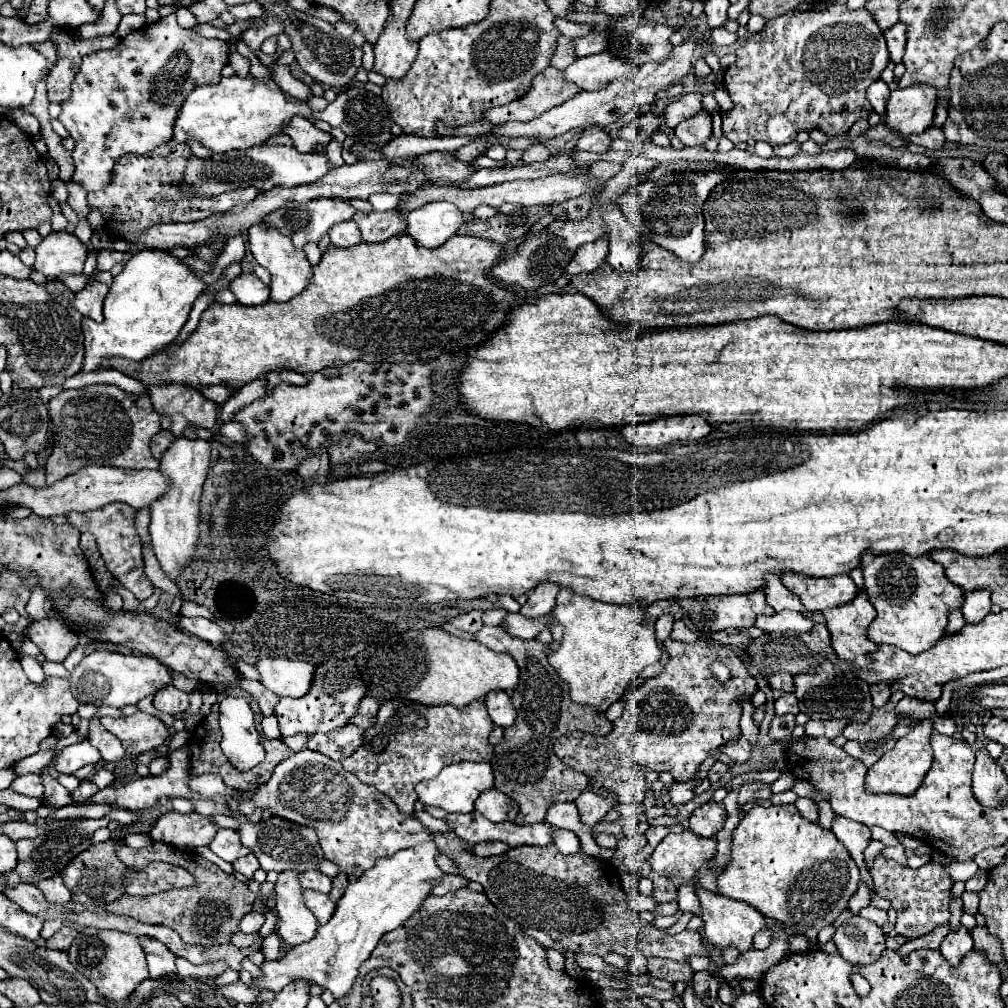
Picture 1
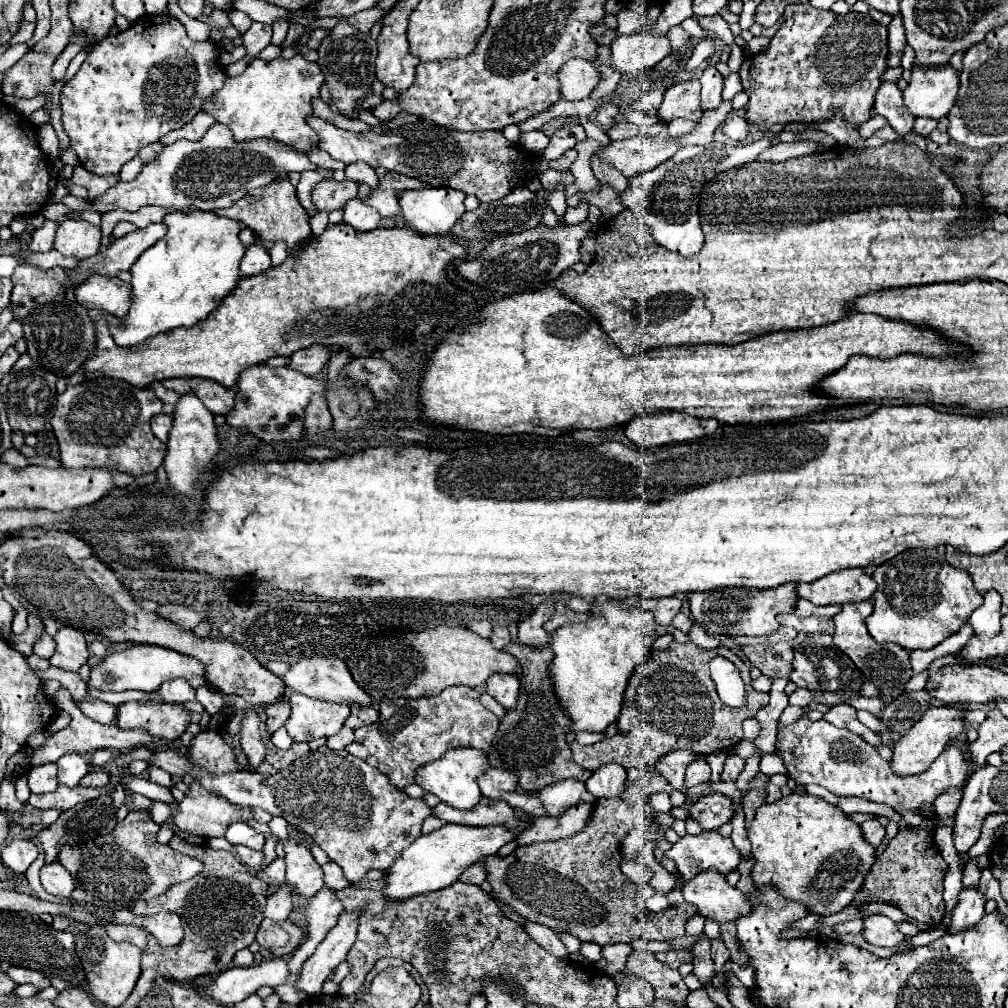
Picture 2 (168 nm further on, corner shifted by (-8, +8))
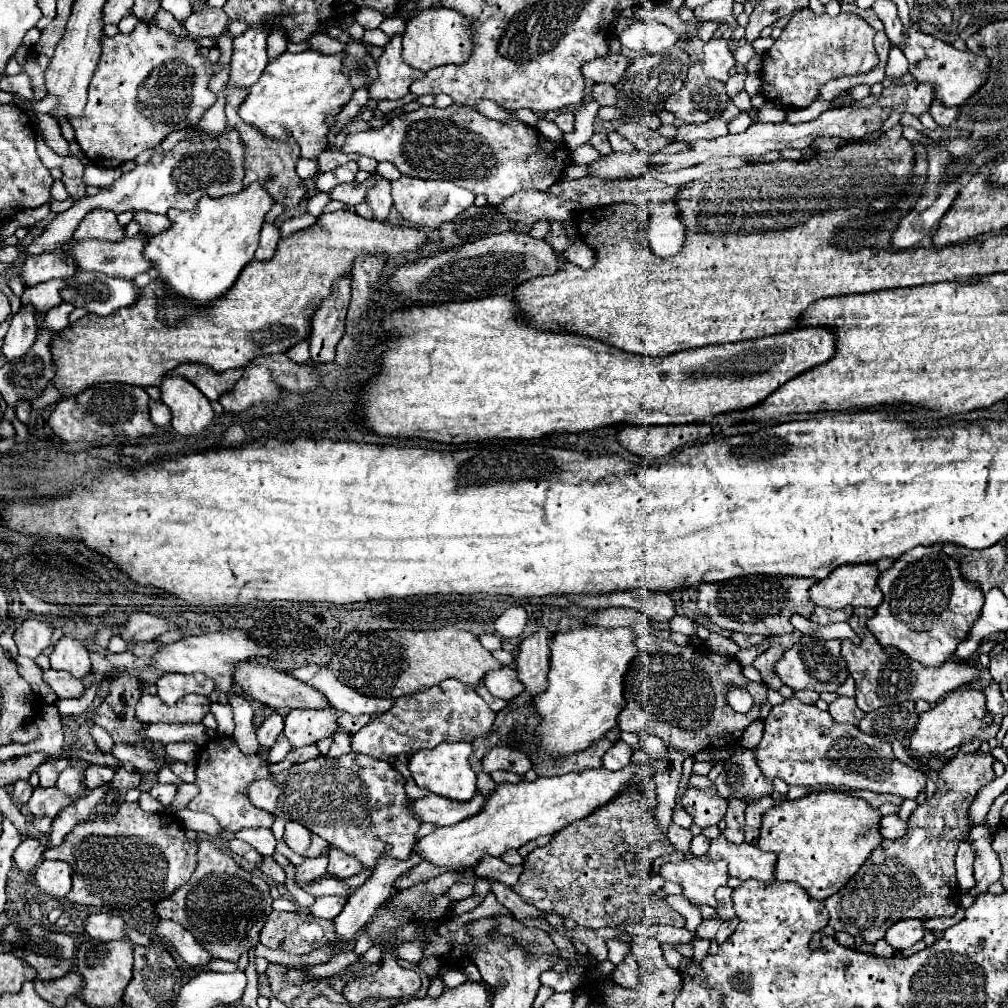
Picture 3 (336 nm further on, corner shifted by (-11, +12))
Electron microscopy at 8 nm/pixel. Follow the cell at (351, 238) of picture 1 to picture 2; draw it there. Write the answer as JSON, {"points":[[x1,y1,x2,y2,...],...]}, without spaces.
{"points":[[352,199,344,205,344,223,356,231,372,231,380,225,380,215,374,207,362,203,360,199]]}

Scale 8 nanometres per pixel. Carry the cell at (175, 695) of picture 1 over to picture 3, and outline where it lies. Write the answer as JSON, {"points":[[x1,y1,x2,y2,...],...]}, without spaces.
{"points":[[165,673,157,681,157,695,167,705,175,705,181,697,185,697,189,693,211,695,213,689,215,689,215,683,211,683,209,677,203,677,203,673,195,673,195,675]]}

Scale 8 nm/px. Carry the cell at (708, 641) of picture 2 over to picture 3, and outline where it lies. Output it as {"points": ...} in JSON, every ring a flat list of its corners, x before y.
{"points":[[711,633,711,635,709,635,707,647,709,647,713,653,729,655,729,657,733,657,733,655,739,651,737,643,733,643,729,637,723,637,723,635,719,635,719,633]]}

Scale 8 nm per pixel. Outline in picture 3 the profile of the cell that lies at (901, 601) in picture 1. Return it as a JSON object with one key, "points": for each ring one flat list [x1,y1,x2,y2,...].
{"points":[[939,547,905,551,891,569,881,573,879,589,883,591,883,603,875,609,875,617,867,619,869,631,881,645,895,647,925,667,947,663,959,641,967,639,983,607,979,585,965,581,959,565]]}

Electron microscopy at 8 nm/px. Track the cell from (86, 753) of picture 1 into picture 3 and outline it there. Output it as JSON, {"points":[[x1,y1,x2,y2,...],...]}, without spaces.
{"points":[[69,767,65,769,61,775,59,775,59,781,57,781,57,787,61,789,61,793,71,793,73,797,81,793,83,789,83,783,81,783,83,775,77,767]]}

